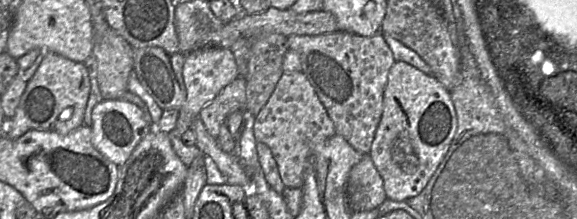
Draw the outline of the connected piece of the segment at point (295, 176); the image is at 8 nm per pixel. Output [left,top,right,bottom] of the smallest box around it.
[253,72,336,189]

